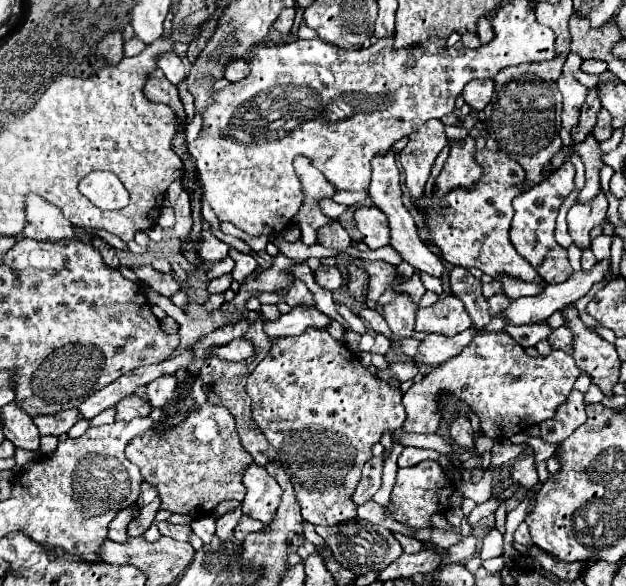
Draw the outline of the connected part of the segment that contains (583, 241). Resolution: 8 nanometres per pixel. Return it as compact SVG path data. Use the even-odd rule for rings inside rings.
M599 190L599 194L581 204L581 202L575 202L567 214L567 222L569 222L569 234L573 238L573 242L585 250L591 246L591 238L589 238L589 232L591 228L595 226L601 226L603 220L605 220L605 214L608 210L608 200L603 190Z

